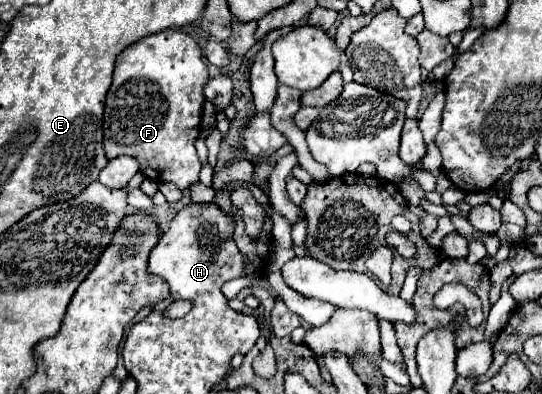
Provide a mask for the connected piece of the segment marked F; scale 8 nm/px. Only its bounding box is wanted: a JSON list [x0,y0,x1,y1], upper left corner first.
[104,31,208,189]

